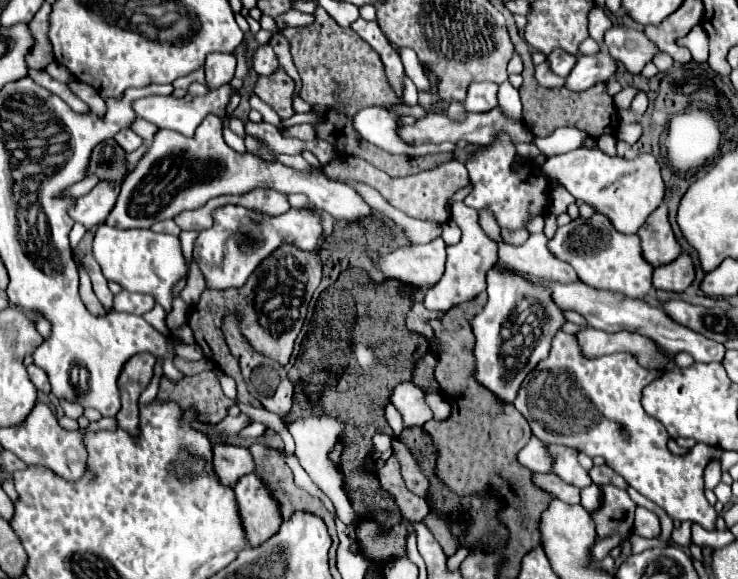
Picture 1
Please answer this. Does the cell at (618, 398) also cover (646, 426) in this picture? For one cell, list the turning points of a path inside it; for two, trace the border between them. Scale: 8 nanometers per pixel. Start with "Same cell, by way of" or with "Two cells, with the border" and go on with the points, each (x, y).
Same cell, by way of (627, 418)

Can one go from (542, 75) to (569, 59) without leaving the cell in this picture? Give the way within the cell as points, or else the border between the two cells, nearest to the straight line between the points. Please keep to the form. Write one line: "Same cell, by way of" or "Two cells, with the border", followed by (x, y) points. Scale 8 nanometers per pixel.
Two cells, with the border (547, 61), (550, 63), (551, 69), (554, 71), (554, 74), (557, 74), (558, 76), (561, 76), (562, 78), (566, 79)

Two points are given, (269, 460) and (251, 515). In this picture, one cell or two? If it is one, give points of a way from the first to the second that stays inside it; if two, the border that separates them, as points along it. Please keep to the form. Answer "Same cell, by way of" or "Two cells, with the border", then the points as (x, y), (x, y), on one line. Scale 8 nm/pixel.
Two cells, with the border (254, 471), (267, 484), (267, 487), (271, 490), (271, 493), (274, 495), (274, 498), (278, 499), (278, 502), (281, 506), (283, 521)

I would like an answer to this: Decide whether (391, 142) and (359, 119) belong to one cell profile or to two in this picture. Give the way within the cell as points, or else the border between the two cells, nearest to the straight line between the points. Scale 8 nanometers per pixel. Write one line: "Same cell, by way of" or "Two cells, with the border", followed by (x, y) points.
Same cell, by way of (375, 127)

